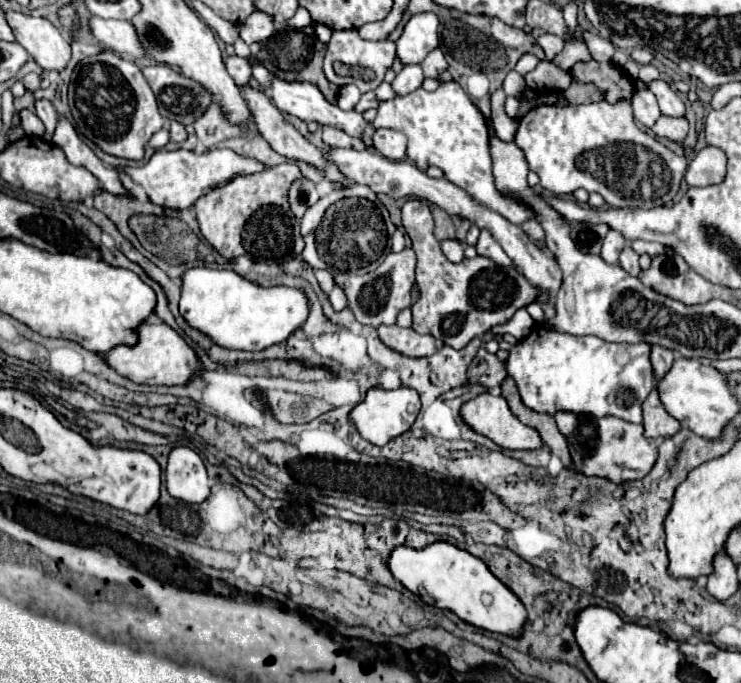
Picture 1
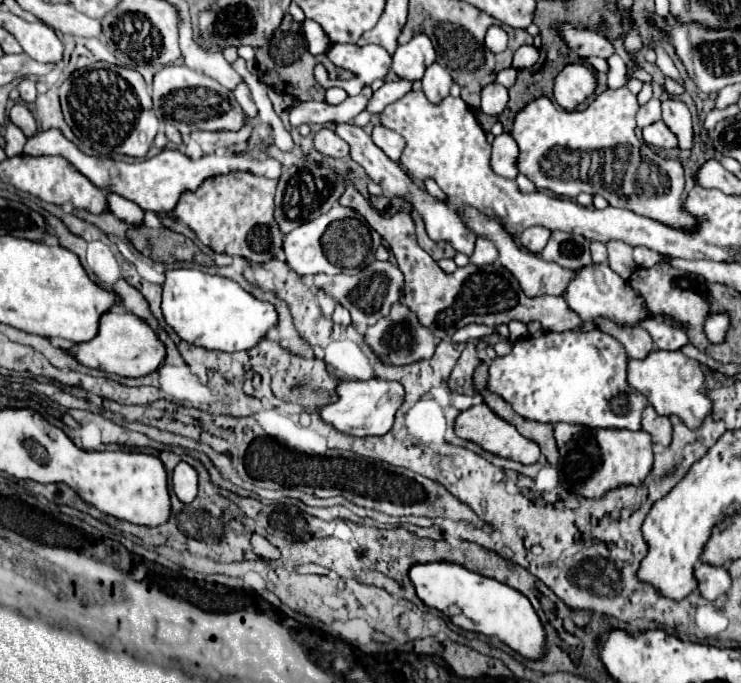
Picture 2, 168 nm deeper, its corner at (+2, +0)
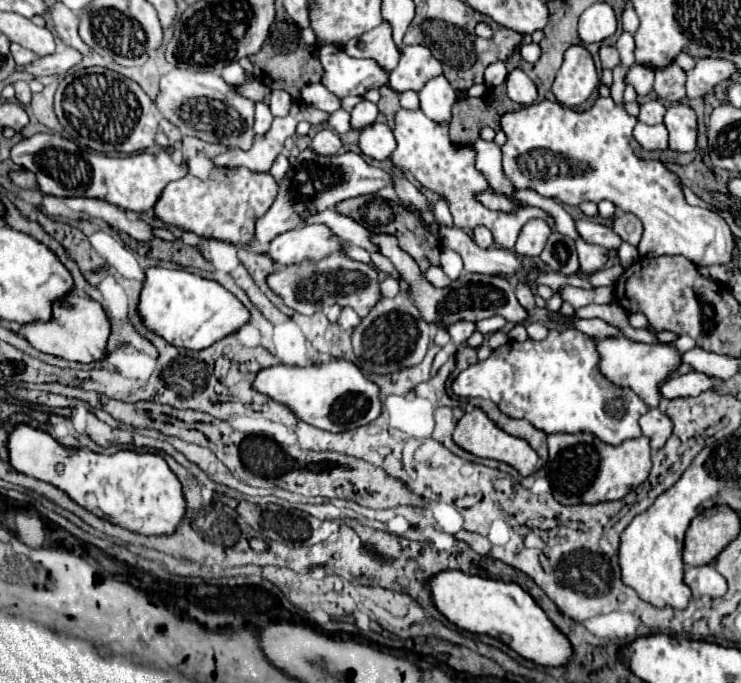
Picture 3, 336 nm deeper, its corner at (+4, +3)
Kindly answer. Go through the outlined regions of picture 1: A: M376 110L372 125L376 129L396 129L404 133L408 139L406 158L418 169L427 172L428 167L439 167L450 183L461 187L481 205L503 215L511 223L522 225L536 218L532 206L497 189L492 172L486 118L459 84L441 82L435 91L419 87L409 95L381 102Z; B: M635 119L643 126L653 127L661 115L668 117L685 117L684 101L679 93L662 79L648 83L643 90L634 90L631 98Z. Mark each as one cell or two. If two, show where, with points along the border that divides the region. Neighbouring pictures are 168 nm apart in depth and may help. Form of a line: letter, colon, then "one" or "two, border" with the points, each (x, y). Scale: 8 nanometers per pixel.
A: one
B: two, border (645, 88), (656, 98), (662, 114)

